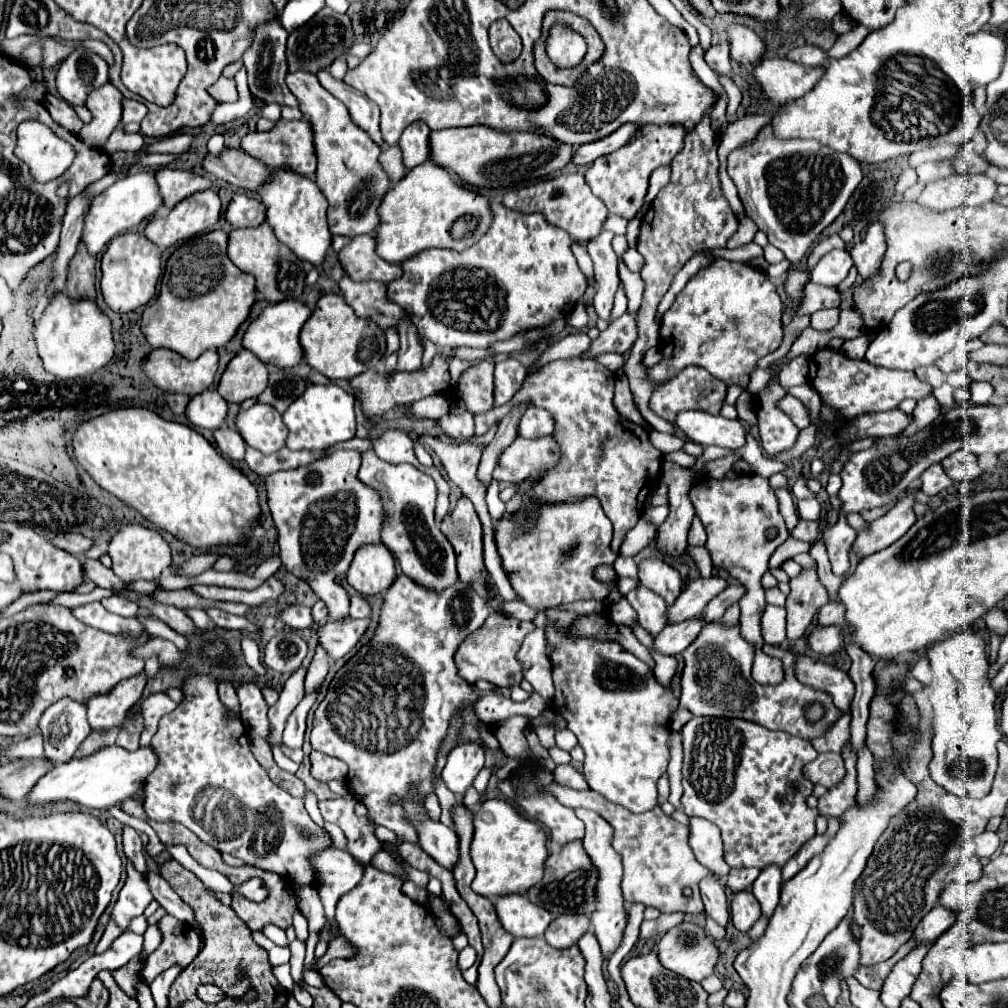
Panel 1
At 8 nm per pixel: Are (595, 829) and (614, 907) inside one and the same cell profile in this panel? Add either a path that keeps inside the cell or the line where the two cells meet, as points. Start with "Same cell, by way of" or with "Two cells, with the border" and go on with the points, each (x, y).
Same cell, by way of (609, 867)

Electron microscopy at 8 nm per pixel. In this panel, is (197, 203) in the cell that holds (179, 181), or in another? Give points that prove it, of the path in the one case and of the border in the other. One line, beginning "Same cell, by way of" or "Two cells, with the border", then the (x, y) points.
Two cells, with the border (166, 210), (172, 210), (172, 208), (176, 207), (176, 204), (183, 202), (192, 194), (197, 194), (198, 192), (203, 192), (204, 190), (215, 188)

